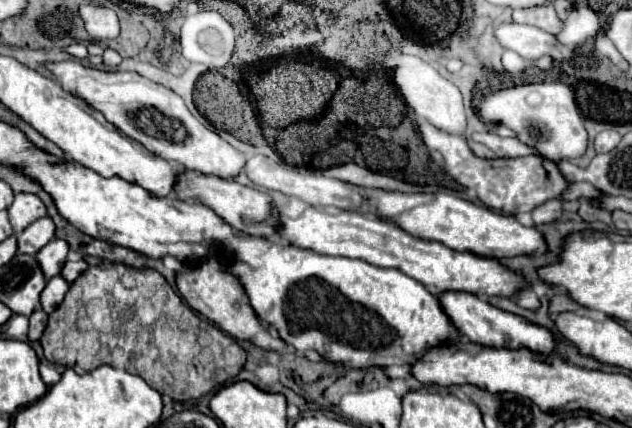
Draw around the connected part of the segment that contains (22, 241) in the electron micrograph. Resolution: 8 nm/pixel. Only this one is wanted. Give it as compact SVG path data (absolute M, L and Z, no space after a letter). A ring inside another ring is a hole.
M43 216L17 234L17 246L23 254L37 254L53 238L55 238L55 224L49 216Z

